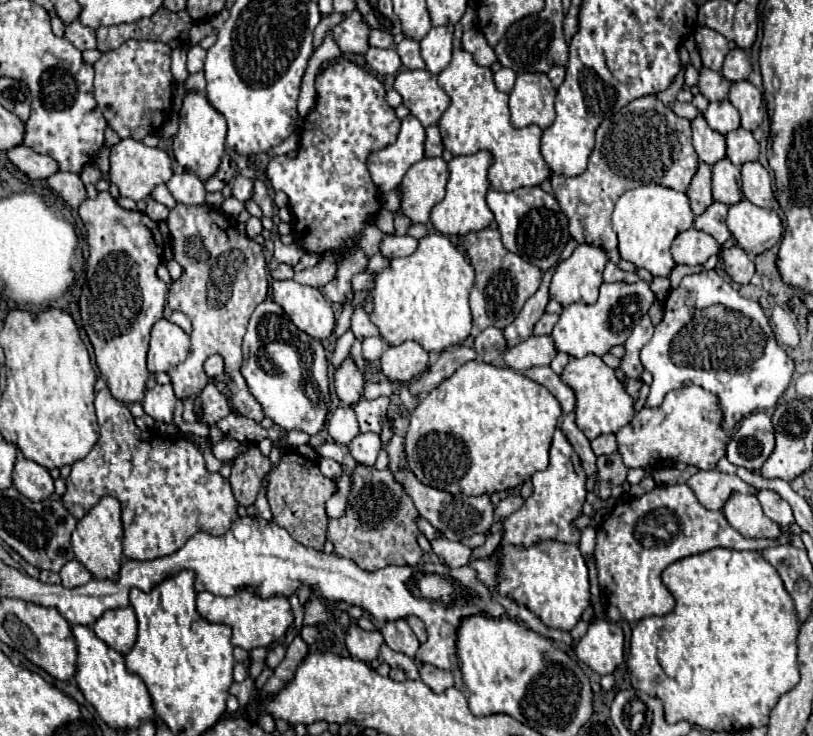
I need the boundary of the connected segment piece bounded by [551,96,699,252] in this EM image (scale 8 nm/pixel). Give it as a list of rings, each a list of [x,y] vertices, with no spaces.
[[[643,96],[629,102],[615,116],[601,122],[597,142],[587,170],[577,178],[551,176],[555,198],[569,218],[569,232],[581,244],[593,244],[611,252],[617,248],[617,234],[611,228],[615,202],[629,190],[643,184],[659,184],[685,192],[697,172],[697,154],[691,146],[691,124],[677,116],[657,96]]]

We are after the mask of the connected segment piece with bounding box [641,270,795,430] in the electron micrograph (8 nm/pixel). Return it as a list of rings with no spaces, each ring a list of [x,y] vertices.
[[[715,270],[689,274],[681,280],[681,286],[677,290],[669,292],[667,302],[665,302],[663,320],[655,326],[653,338],[643,346],[641,362],[645,370],[651,372],[653,376],[651,392],[645,402],[647,408],[659,406],[665,394],[671,390],[695,384],[717,396],[719,406],[723,410],[721,426],[725,430],[731,430],[741,418],[745,418],[751,412],[767,410],[775,406],[777,400],[783,396],[783,392],[787,390],[793,370],[795,370],[793,360],[775,342],[769,320],[763,314],[761,306],[755,300],[743,298]]]

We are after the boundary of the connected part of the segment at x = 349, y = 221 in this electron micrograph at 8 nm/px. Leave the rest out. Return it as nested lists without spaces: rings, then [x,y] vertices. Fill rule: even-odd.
[[[345,58],[329,64],[323,72],[319,72],[315,88],[317,88],[317,104],[303,122],[297,158],[275,156],[267,166],[267,180],[273,188],[281,188],[289,196],[289,210],[293,216],[293,236],[303,250],[317,254],[341,250],[337,276],[323,286],[323,294],[331,302],[343,304],[347,294],[351,292],[353,274],[363,272],[369,260],[359,248],[359,232],[367,224],[367,218],[377,214],[377,210],[381,208],[381,194],[377,192],[377,186],[371,182],[367,170],[367,156],[373,150],[379,150],[397,138],[401,120],[395,116],[393,108],[385,102],[383,84],[373,74],[365,72],[361,66]]]

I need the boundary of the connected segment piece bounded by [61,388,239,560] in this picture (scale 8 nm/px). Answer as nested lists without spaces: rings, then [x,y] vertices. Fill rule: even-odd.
[[[107,388],[95,394],[95,412],[99,420],[99,440],[93,450],[79,462],[73,464],[71,474],[67,478],[67,492],[61,498],[65,508],[79,520],[89,508],[93,508],[103,496],[113,496],[121,502],[121,520],[125,528],[123,538],[123,554],[131,560],[155,560],[167,554],[177,552],[189,536],[197,532],[207,532],[213,536],[225,534],[233,520],[237,520],[237,500],[233,496],[231,484],[219,472],[209,472],[203,460],[201,450],[187,442],[181,436],[159,436],[153,432],[141,432],[129,408],[115,400]],[[131,488],[137,488],[137,494],[131,494]]]

